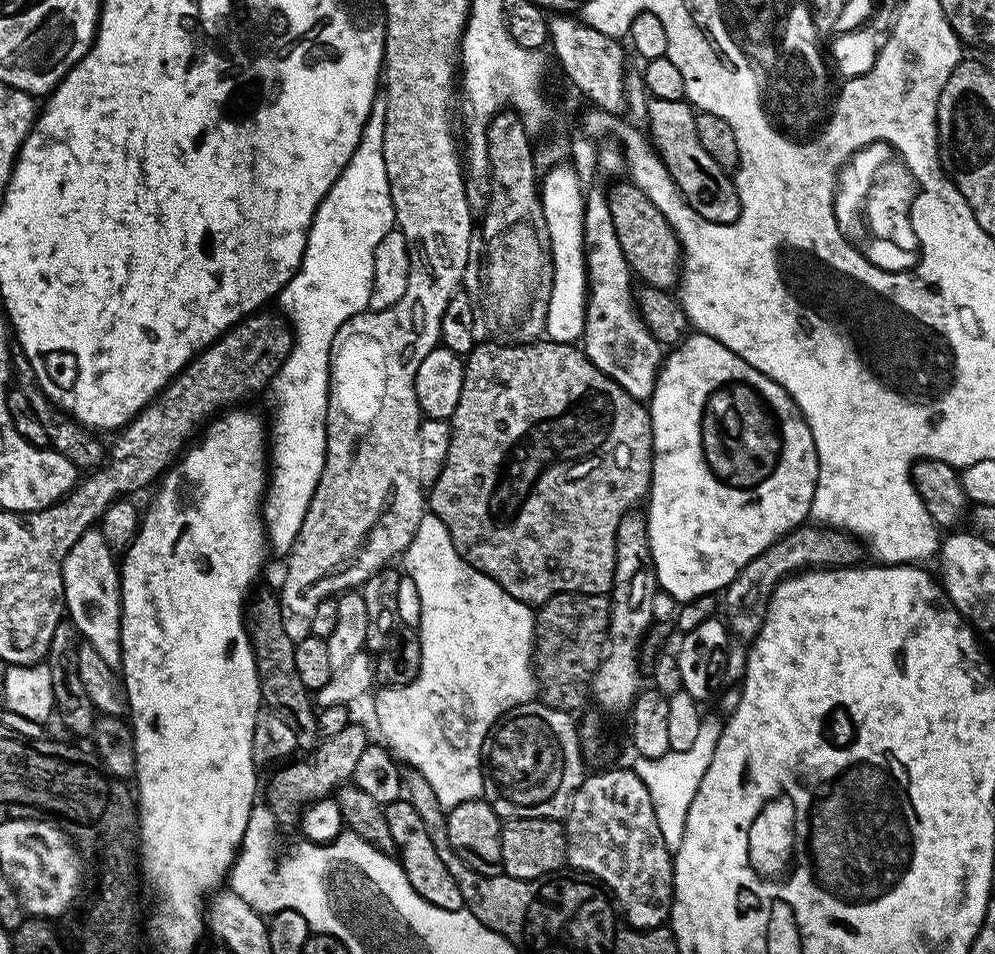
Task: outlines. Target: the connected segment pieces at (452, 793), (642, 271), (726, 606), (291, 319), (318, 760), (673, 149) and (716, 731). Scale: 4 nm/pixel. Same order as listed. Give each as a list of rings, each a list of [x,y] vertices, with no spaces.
[[[425,514],[422,522],[418,522],[418,530],[414,530],[414,538],[410,542],[410,546],[402,553],[403,560],[403,571],[414,582],[414,586],[418,586],[418,599],[422,601],[422,618],[420,619],[420,627],[418,629],[422,666],[415,678],[406,686],[398,686],[397,688],[384,686],[379,689],[380,693],[378,693],[379,691],[375,693],[375,696],[377,695],[376,724],[380,727],[381,734],[384,735],[382,737],[383,743],[407,767],[418,770],[418,774],[422,774],[422,778],[426,778],[426,782],[430,782],[430,786],[434,789],[434,795],[437,796],[441,808],[447,810],[458,806],[462,802],[470,802],[471,800],[478,800],[483,797],[484,769],[480,766],[480,755],[482,754],[484,739],[488,736],[488,731],[500,721],[500,717],[506,715],[511,708],[517,708],[520,704],[529,703],[528,680],[530,684],[530,668],[529,665],[527,668],[526,665],[520,664],[520,628],[526,627],[527,624],[529,627],[530,608],[529,605],[522,603],[518,598],[506,594],[506,590],[502,590],[502,586],[498,586],[498,582],[494,582],[489,576],[482,574],[474,566],[466,563],[458,554],[458,550],[450,538],[446,526],[437,516]]]
[[[624,182],[613,183],[616,185],[607,189],[608,205],[610,206],[610,218],[614,218],[614,234],[618,234],[618,246],[622,246],[628,267],[639,279],[641,276],[644,279],[643,283],[649,288],[675,289],[675,284],[677,287],[682,280],[682,249],[680,240],[676,237],[676,231],[664,217],[662,210],[658,210],[658,206],[654,206],[654,202],[650,202],[650,198],[642,194],[640,188],[631,182],[620,183]]]
[[[812,522],[792,529],[785,536],[779,536],[773,544],[766,546],[766,550],[762,550],[762,554],[746,562],[746,566],[742,566],[739,574],[723,589],[722,616],[726,621],[727,631],[740,642],[755,640],[760,624],[764,621],[767,602],[780,581],[787,576],[795,576],[798,572],[814,568],[847,568],[859,565],[860,552],[862,553],[861,541],[849,536],[847,532],[817,526]]]
[[[377,98],[372,103],[372,113],[364,127],[362,138],[358,142],[358,146],[354,150],[354,154],[350,158],[350,162],[346,166],[346,170],[342,170],[342,174],[338,178],[338,182],[334,182],[334,186],[330,186],[330,190],[326,194],[326,198],[322,198],[322,202],[318,206],[318,210],[314,214],[314,222],[308,231],[308,245],[304,251],[304,257],[300,263],[300,269],[296,271],[290,278],[290,282],[286,285],[278,297],[278,304],[281,304],[282,315],[288,321],[294,343],[290,354],[286,358],[284,365],[278,370],[278,374],[273,378],[270,385],[270,393],[272,392],[272,400],[276,403],[276,413],[272,416],[272,424],[270,420],[270,483],[266,488],[266,495],[262,500],[262,515],[266,525],[266,540],[276,552],[287,554],[291,552],[294,542],[298,538],[298,530],[302,530],[302,522],[306,518],[306,510],[310,506],[310,498],[314,498],[314,490],[318,486],[318,478],[322,478],[324,463],[326,462],[326,426],[328,425],[328,393],[331,389],[330,382],[330,366],[332,365],[332,343],[338,334],[338,330],[350,318],[359,316],[361,312],[368,308],[370,302],[370,294],[372,293],[372,283],[374,282],[374,250],[378,250],[378,242],[382,242],[382,238],[386,238],[386,234],[393,231],[396,223],[396,211],[392,205],[390,198],[390,182],[386,174],[386,158],[382,158],[382,130],[386,122],[386,102],[382,98]]]
[[[350,722],[346,730],[321,739],[311,751],[309,756],[312,757],[309,760],[297,759],[295,762],[277,767],[273,771],[277,772],[273,774],[272,781],[268,784],[268,800],[266,800],[267,807],[272,809],[277,821],[281,825],[290,823],[292,816],[301,815],[302,806],[307,806],[314,800],[331,797],[341,784],[349,783],[354,774],[354,766],[358,766],[362,750],[366,750],[369,743],[370,736],[367,730],[356,722]]]
[[[649,99],[646,128],[662,167],[668,171],[670,178],[676,181],[685,202],[703,220],[709,220],[712,224],[722,224],[726,220],[724,208],[729,208],[729,213],[732,214],[739,212],[740,199],[735,179],[730,175],[729,169],[718,166],[718,162],[714,162],[714,158],[710,158],[710,153],[702,146],[702,142],[698,142],[696,112],[691,104],[674,100]]]
[[[705,715],[698,726],[698,738],[686,750],[667,752],[662,758],[653,760],[641,756],[635,761],[634,771],[638,778],[642,778],[646,790],[650,790],[650,802],[654,802],[654,814],[658,814],[658,830],[662,830],[662,838],[669,850],[674,850],[682,842],[690,802],[694,802],[694,794],[702,782],[702,774],[706,774],[706,766],[710,766],[710,758],[714,758],[724,725],[723,719]]]

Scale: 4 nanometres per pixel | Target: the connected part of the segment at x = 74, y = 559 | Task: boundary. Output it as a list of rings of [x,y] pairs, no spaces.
[[[90,530],[70,546],[70,554],[66,554],[64,565],[62,566],[62,582],[64,583],[64,607],[67,619],[73,629],[80,632],[83,643],[94,646],[98,650],[102,662],[106,662],[109,667],[119,669],[121,667],[120,655],[122,654],[122,642],[120,641],[120,569],[114,549],[108,545],[106,538],[98,530]]]

